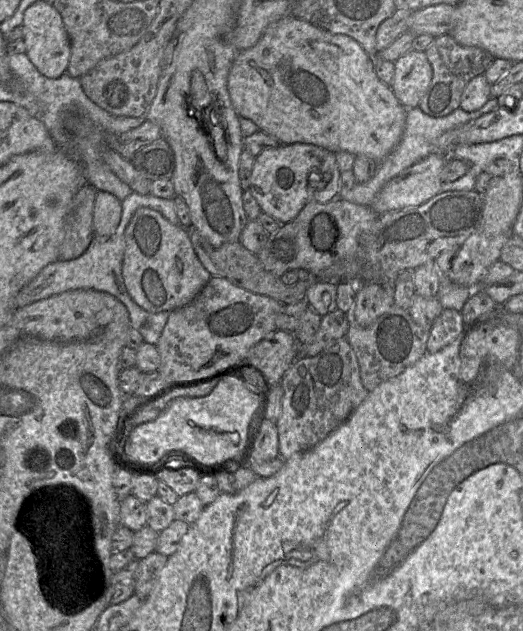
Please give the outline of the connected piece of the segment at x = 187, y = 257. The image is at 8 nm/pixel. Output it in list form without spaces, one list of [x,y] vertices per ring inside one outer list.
[[[141,207],[130,219],[124,231],[124,253],[121,277],[130,300],[150,313],[171,312],[189,304],[210,280],[195,255],[188,229],[170,223],[159,212]]]

